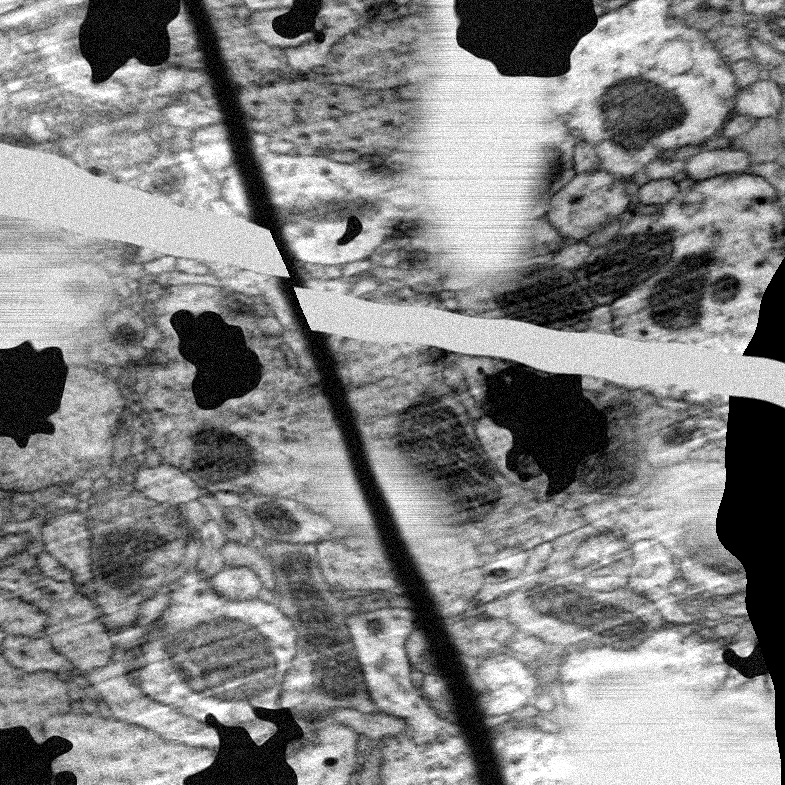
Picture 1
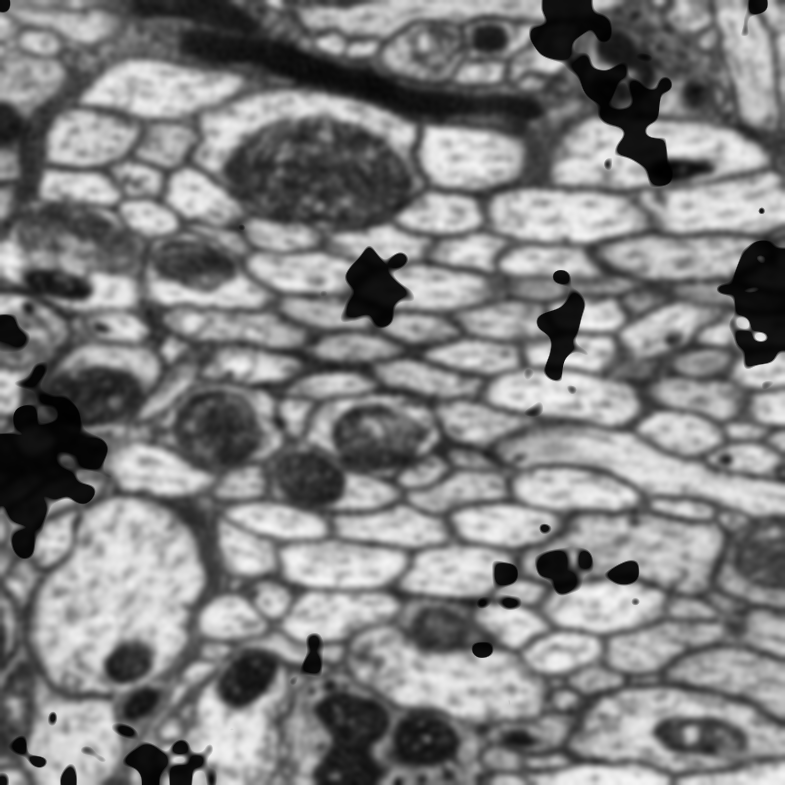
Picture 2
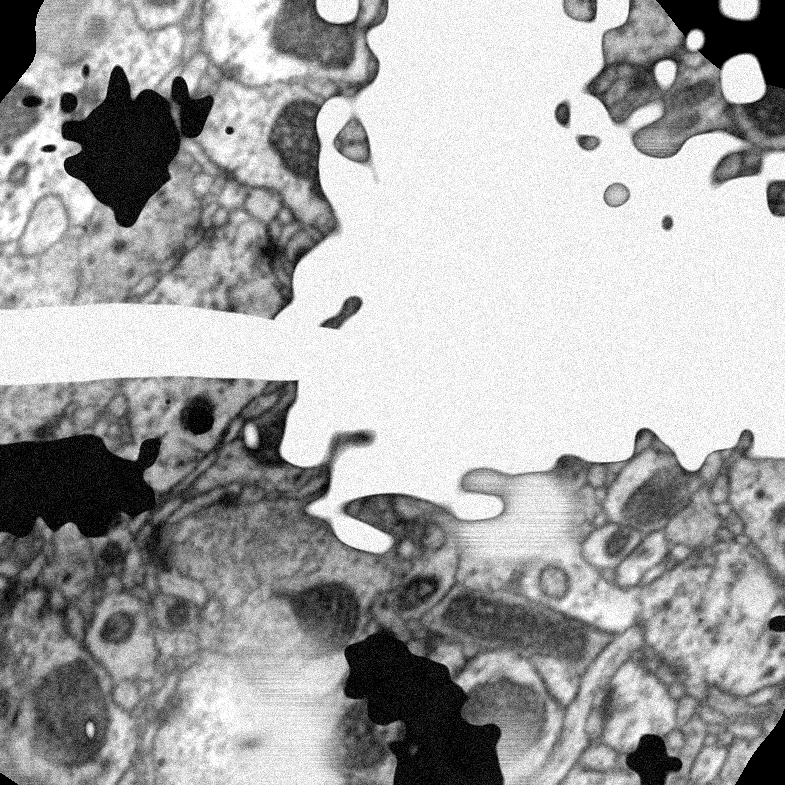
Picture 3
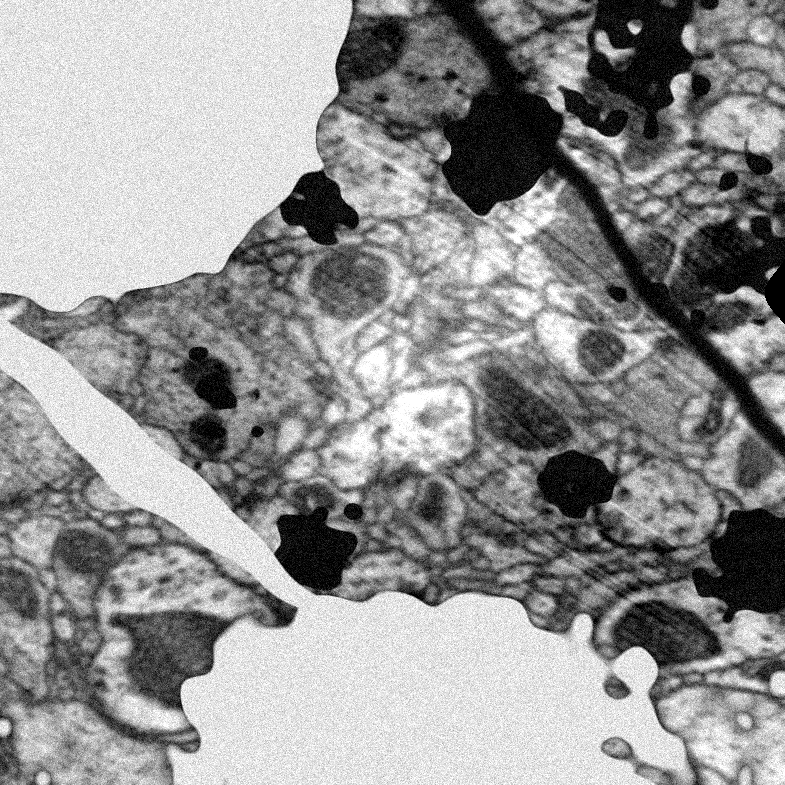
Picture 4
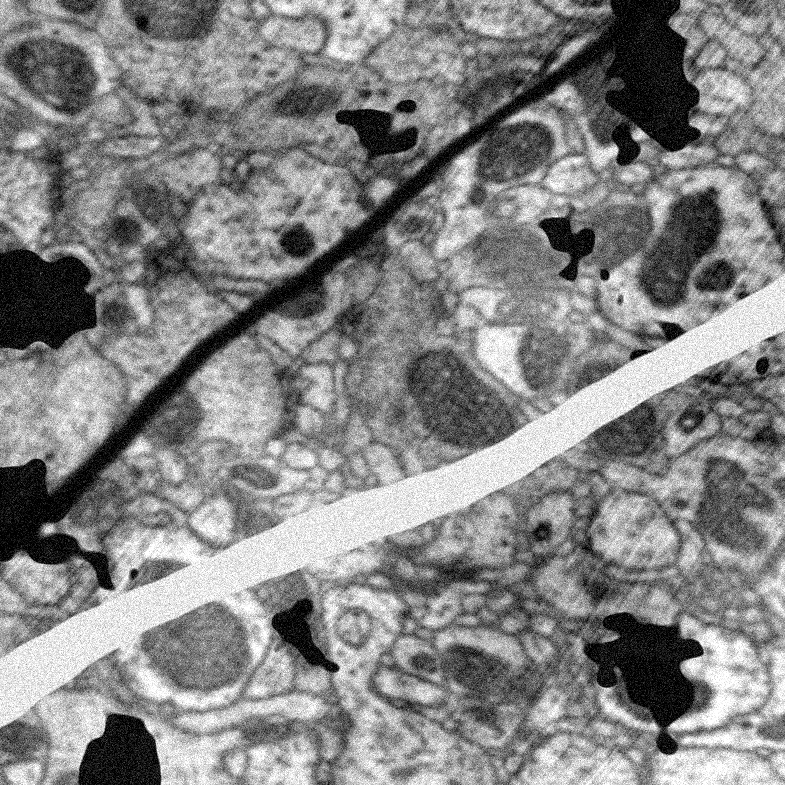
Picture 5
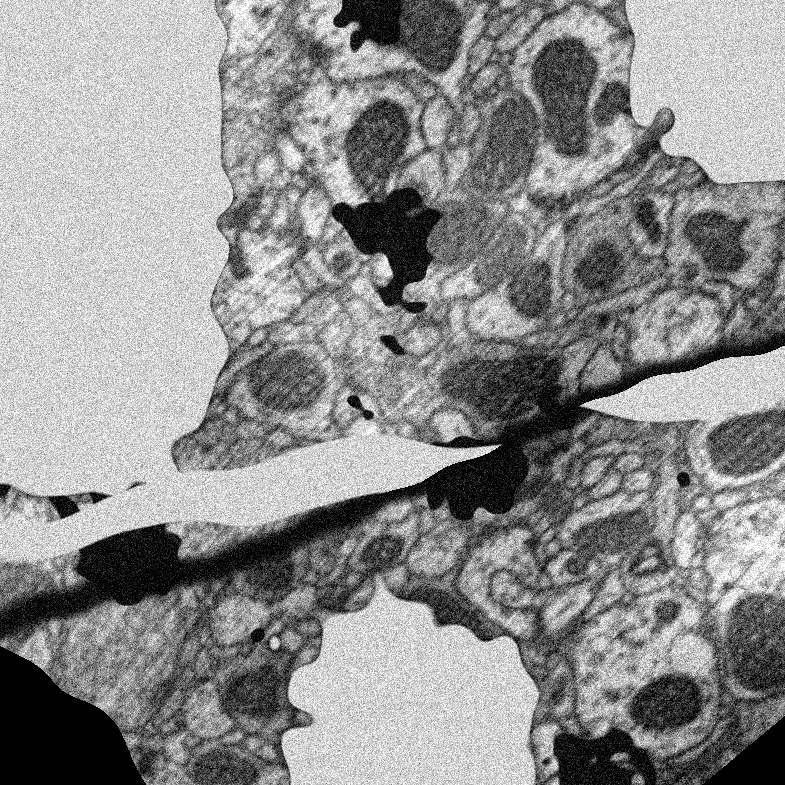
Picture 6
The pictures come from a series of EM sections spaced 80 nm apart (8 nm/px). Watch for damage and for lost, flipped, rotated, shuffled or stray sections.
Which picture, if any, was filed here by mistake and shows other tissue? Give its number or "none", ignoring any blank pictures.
2

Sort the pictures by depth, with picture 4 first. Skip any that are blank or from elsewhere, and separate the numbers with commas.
4, 6, 5, 3, 1

